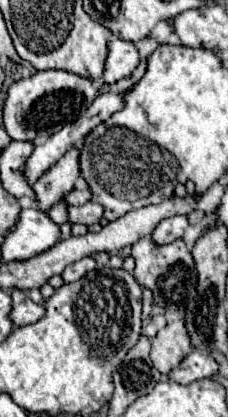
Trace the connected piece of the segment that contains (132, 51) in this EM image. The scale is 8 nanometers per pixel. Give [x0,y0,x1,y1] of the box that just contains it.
[103,36,139,84]

